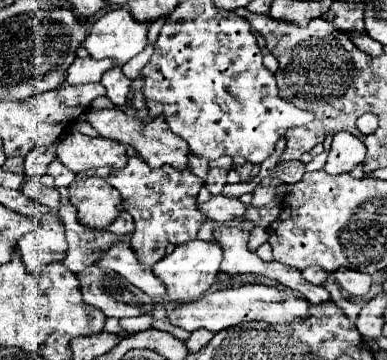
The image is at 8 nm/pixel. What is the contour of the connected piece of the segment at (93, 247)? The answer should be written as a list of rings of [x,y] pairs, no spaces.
[[[73,204],[59,208],[59,220],[65,226],[65,236],[69,242],[69,254],[65,256],[63,266],[69,268],[73,274],[81,272],[87,266],[97,264],[101,252],[105,252],[113,242],[131,240],[131,236],[117,236],[107,230],[105,232],[87,230],[77,222],[77,210]]]

